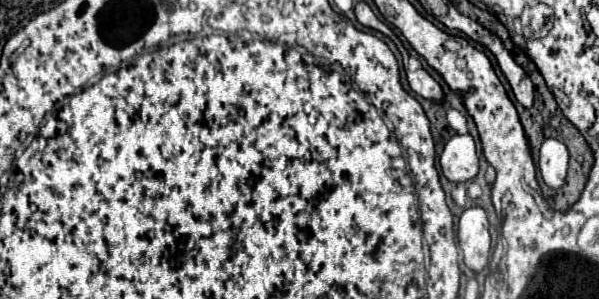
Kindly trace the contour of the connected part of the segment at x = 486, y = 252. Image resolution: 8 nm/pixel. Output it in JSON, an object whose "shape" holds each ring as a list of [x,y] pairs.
{"shape":[[[470,206],[462,212],[458,222],[458,244],[464,264],[472,272],[482,272],[490,256],[490,234],[486,212],[478,206]]]}

